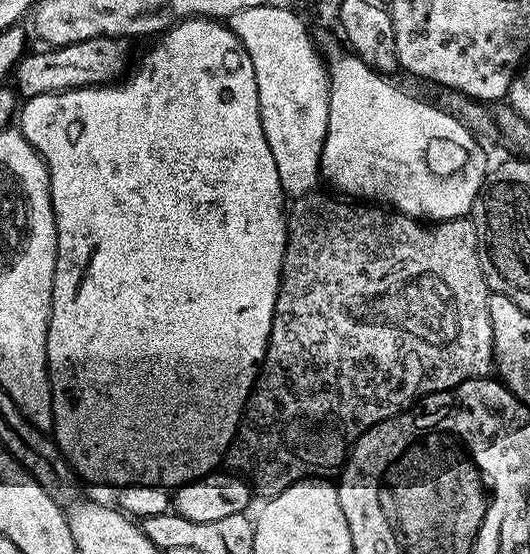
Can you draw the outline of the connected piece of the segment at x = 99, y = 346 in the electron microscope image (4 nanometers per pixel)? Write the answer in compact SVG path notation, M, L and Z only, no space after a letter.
M189 17L171 29L159 34L156 46L144 57L144 62L136 69L136 74L125 76L119 83L93 85L90 89L67 89L64 93L43 93L37 97L27 98L18 113L20 125L18 132L27 139L37 153L44 158L48 167L48 186L52 196L52 210L56 220L56 262L54 263L54 287L52 288L52 310L48 320L46 335L46 355L48 356L48 382L52 385L52 427L54 440L60 447L64 458L77 474L80 473L88 481L101 481L104 485L119 487L121 485L162 485L175 487L185 485L187 481L197 481L199 477L213 472L216 465L225 460L228 448L240 426L244 415L244 407L252 396L252 386L264 363L264 352L272 334L272 320L276 310L276 296L280 290L280 268L284 262L284 252L288 242L288 219L286 216L286 198L282 191L282 183L278 183L278 167L274 163L274 151L270 151L270 143L266 143L266 135L262 131L260 104L258 103L258 83L254 79L254 63L250 63L250 55L246 47L238 39L236 32L228 28L223 20L210 17Z

